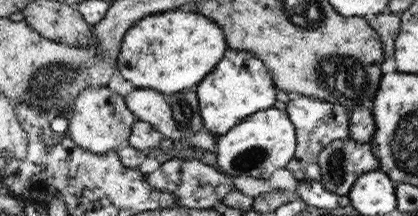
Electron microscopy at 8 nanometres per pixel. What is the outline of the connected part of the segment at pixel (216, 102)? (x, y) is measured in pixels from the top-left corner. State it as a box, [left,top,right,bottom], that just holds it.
[195,48,279,136]

